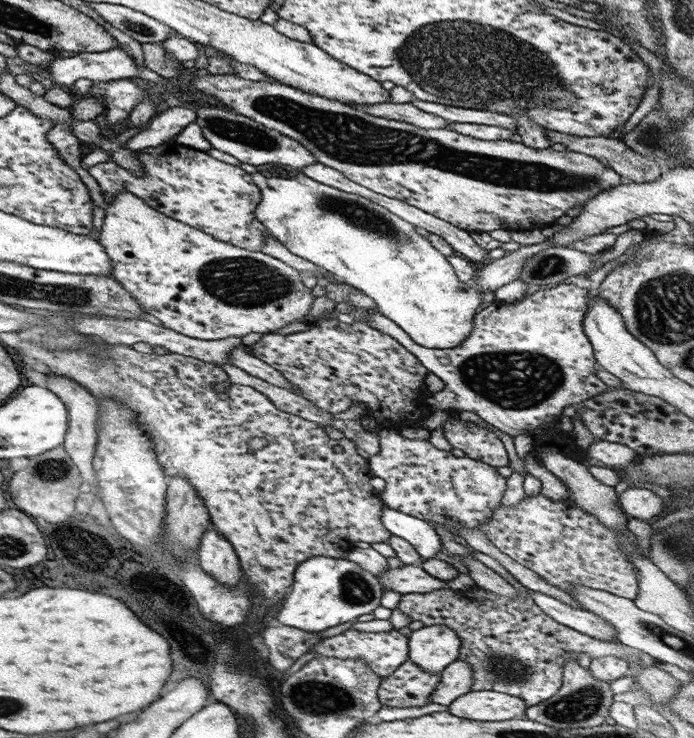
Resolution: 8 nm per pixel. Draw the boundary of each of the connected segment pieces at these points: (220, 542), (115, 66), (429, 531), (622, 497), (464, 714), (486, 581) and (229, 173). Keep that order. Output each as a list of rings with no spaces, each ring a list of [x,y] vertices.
[[[213,526],[205,528],[201,536],[200,546],[196,552],[199,566],[205,574],[209,574],[215,582],[235,588],[242,571],[235,550],[229,542],[213,530]]]
[[[113,47],[101,52],[77,53],[75,56],[65,58],[55,56],[50,64],[50,72],[49,77],[60,87],[69,87],[78,78],[88,78],[92,82],[105,82],[105,80],[119,80],[133,76],[154,82],[157,90],[165,88],[165,84],[167,84],[159,75],[149,71],[146,67],[137,66],[135,60],[129,57],[129,54],[126,54],[121,47]]]
[[[385,503],[381,507],[381,524],[391,535],[403,538],[419,554],[422,561],[443,551],[439,535],[429,522],[393,510]]]
[[[627,487],[618,494],[618,504],[625,513],[642,521],[657,516],[665,508],[661,497],[644,487]]]
[[[470,690],[455,698],[447,708],[457,718],[497,722],[524,718],[527,706],[521,698],[502,692]]]
[[[460,556],[460,558],[467,568],[467,572],[469,572],[469,578],[473,580],[477,587],[501,596],[515,597],[515,595],[521,595],[497,573],[485,567],[472,556]]]
[[[171,140],[158,145],[150,143],[147,148],[133,153],[145,169],[143,176],[133,176],[129,170],[119,168],[111,160],[89,168],[105,204],[109,204],[119,191],[127,191],[154,211],[196,228],[215,240],[250,251],[261,251],[267,235],[271,234],[261,222],[255,220],[253,211],[261,194],[249,173],[238,166],[216,160],[206,152],[187,148]]]

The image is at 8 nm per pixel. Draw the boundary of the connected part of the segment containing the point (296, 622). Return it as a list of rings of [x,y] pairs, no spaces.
[[[313,556],[300,562],[293,574],[293,582],[287,589],[283,604],[277,612],[277,622],[283,626],[299,628],[303,632],[321,632],[331,626],[343,624],[348,620],[353,620],[361,614],[369,614],[378,606],[383,594],[383,588],[379,584],[376,576],[361,569],[355,562],[345,558],[329,558],[329,556]]]

